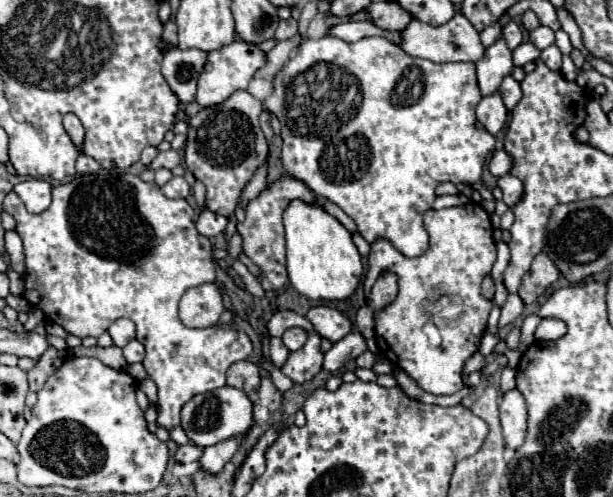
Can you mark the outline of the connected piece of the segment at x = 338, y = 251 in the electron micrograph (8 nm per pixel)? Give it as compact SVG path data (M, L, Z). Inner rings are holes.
M291 201L283 215L287 239L287 273L291 285L309 299L347 299L359 285L363 263L351 241L351 233L319 203Z

